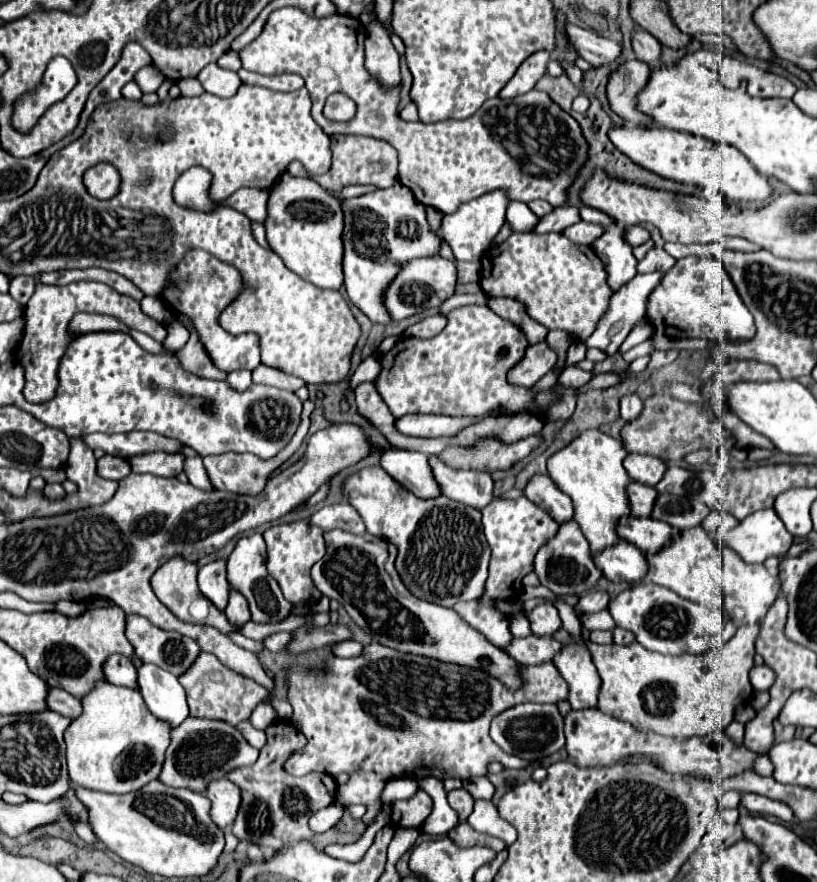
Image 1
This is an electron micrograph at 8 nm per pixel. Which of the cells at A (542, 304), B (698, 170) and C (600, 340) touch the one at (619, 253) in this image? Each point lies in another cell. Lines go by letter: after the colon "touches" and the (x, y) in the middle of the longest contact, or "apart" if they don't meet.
A: touches (604, 266)
B: apart
C: touches (625, 283)

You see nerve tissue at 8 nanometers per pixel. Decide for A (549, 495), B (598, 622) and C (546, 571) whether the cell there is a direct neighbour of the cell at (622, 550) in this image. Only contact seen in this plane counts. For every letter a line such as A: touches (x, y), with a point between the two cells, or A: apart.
A: apart
B: apart
C: touches (597, 566)

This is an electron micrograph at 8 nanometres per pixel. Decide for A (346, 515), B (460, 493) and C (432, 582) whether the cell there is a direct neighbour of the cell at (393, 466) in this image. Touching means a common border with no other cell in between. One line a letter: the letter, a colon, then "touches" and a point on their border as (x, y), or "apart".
A: apart
B: touches (434, 477)
C: touches (406, 487)

